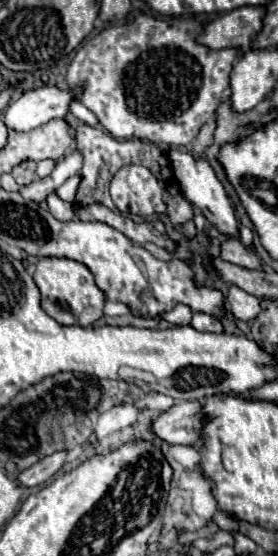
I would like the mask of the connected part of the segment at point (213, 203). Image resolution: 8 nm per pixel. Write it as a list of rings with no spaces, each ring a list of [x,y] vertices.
[[[171,148],[167,152],[167,158],[171,160],[171,166],[173,166],[173,174],[179,182],[179,188],[183,192],[183,196],[193,202],[197,208],[203,210],[203,214],[207,216],[207,220],[219,228],[223,234],[229,234],[229,236],[237,236],[237,220],[235,220],[235,214],[233,214],[233,208],[229,204],[229,198],[225,194],[225,188],[223,184],[219,182],[213,166],[209,164],[209,160],[205,156],[197,158],[193,156],[191,152],[181,152],[181,150],[175,150]]]

